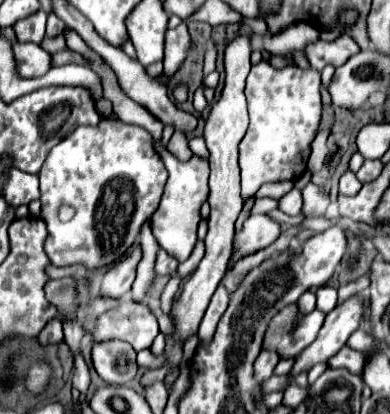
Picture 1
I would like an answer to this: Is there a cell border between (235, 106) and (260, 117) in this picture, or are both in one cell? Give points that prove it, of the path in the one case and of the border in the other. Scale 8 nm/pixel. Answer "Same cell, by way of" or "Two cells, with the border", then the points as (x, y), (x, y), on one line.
Two cells, with the border (242, 195), (239, 144), (245, 137), (250, 122), (244, 91), (246, 79), (252, 66)

